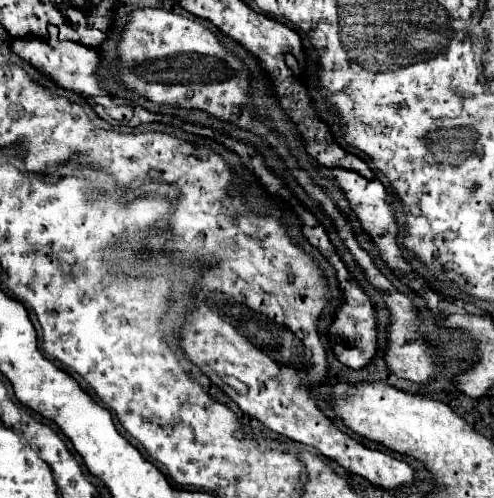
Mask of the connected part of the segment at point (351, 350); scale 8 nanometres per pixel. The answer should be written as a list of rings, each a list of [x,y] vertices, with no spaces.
[[[304,225],[304,237],[316,247],[320,249],[320,253],[334,265],[334,269],[338,271],[338,283],[344,289],[344,305],[338,309],[336,319],[330,325],[330,339],[332,339],[332,349],[336,353],[336,357],[352,367],[352,369],[362,369],[366,365],[370,365],[372,357],[376,355],[376,345],[378,345],[378,319],[376,319],[376,307],[372,305],[370,297],[366,295],[366,291],[358,285],[358,281],[352,277],[350,269],[344,265],[344,261],[338,257],[336,247],[332,245],[326,229],[322,225]]]

